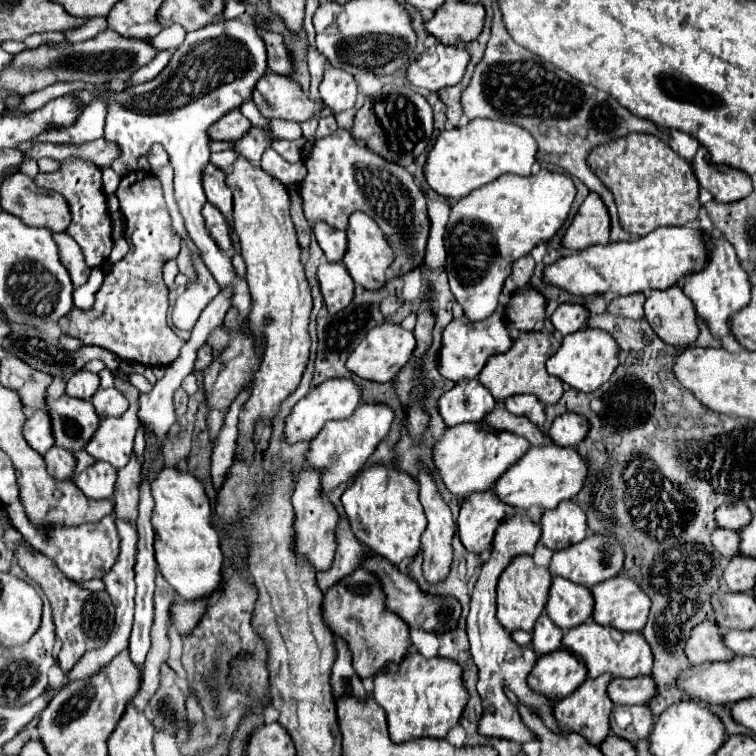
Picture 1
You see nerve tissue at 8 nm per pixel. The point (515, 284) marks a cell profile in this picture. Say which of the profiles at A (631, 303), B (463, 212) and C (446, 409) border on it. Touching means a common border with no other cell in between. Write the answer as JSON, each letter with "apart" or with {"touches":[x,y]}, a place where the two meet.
{"A":"apart","B":{"touches":[509,275]},"C":"apart"}

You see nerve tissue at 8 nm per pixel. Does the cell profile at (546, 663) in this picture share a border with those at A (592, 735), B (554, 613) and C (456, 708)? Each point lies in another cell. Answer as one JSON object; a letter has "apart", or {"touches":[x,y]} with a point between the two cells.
{"A":{"touches":[572,692]},"B":"apart","C":"apart"}

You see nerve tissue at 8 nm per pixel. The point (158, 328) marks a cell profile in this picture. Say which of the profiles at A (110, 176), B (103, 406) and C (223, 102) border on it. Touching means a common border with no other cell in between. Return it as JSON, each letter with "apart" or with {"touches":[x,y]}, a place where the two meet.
{"A":{"touches":[118,186]},"B":"apart","C":{"touches":[129,173]}}

